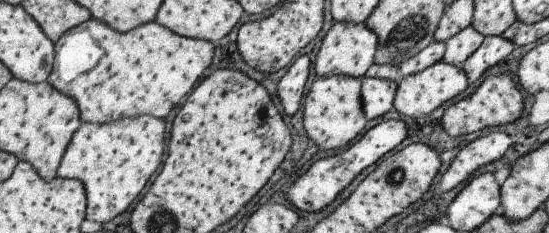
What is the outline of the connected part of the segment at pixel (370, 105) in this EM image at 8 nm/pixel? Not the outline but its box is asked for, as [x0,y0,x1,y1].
[361,78,397,120]

